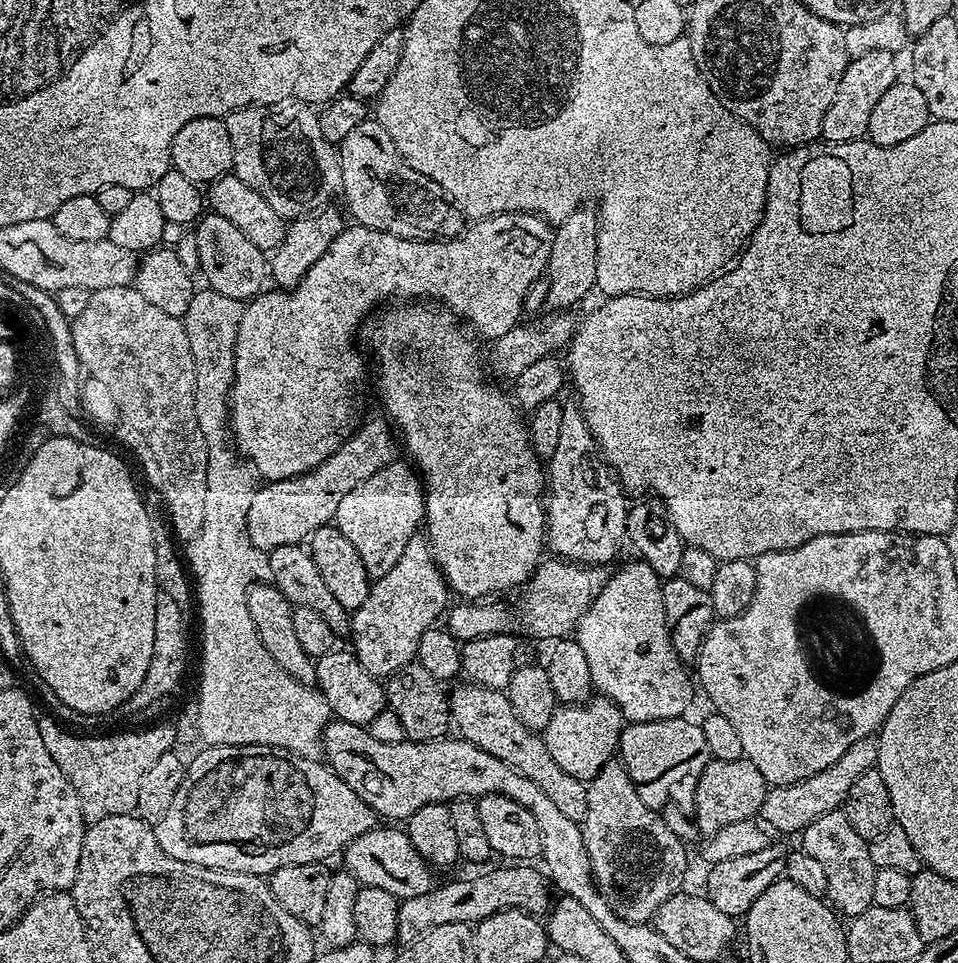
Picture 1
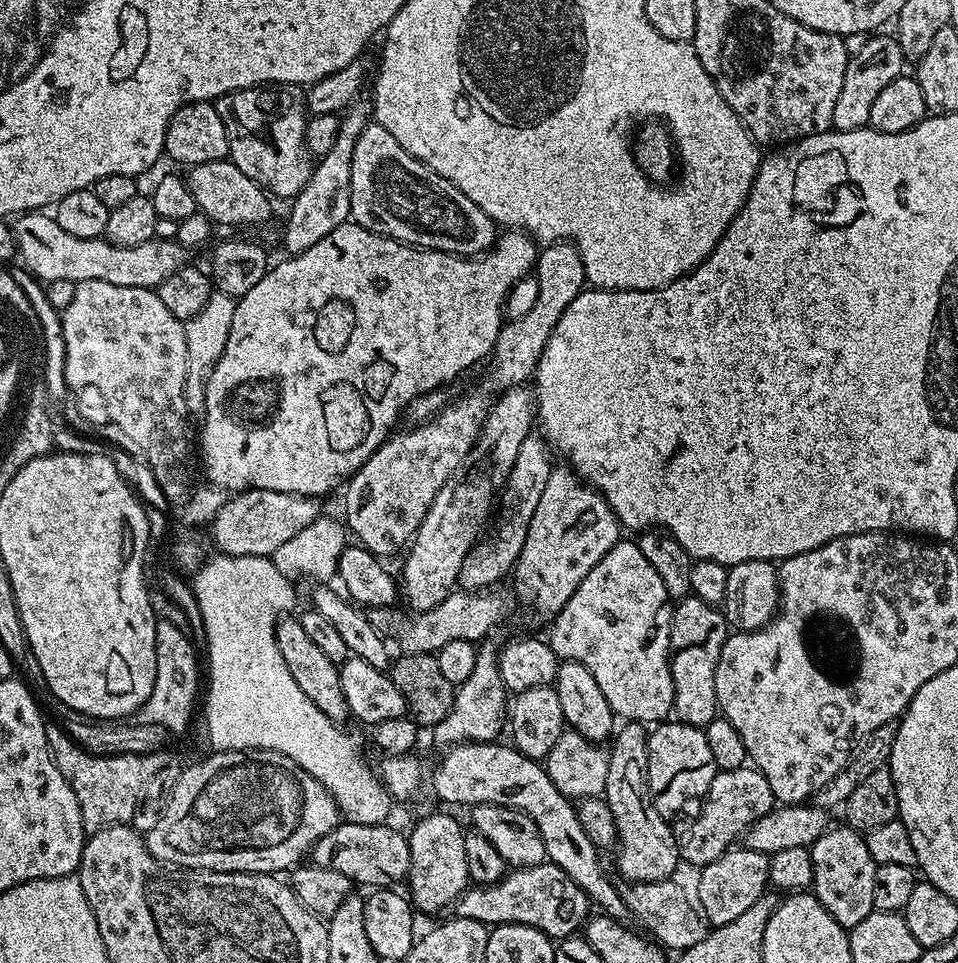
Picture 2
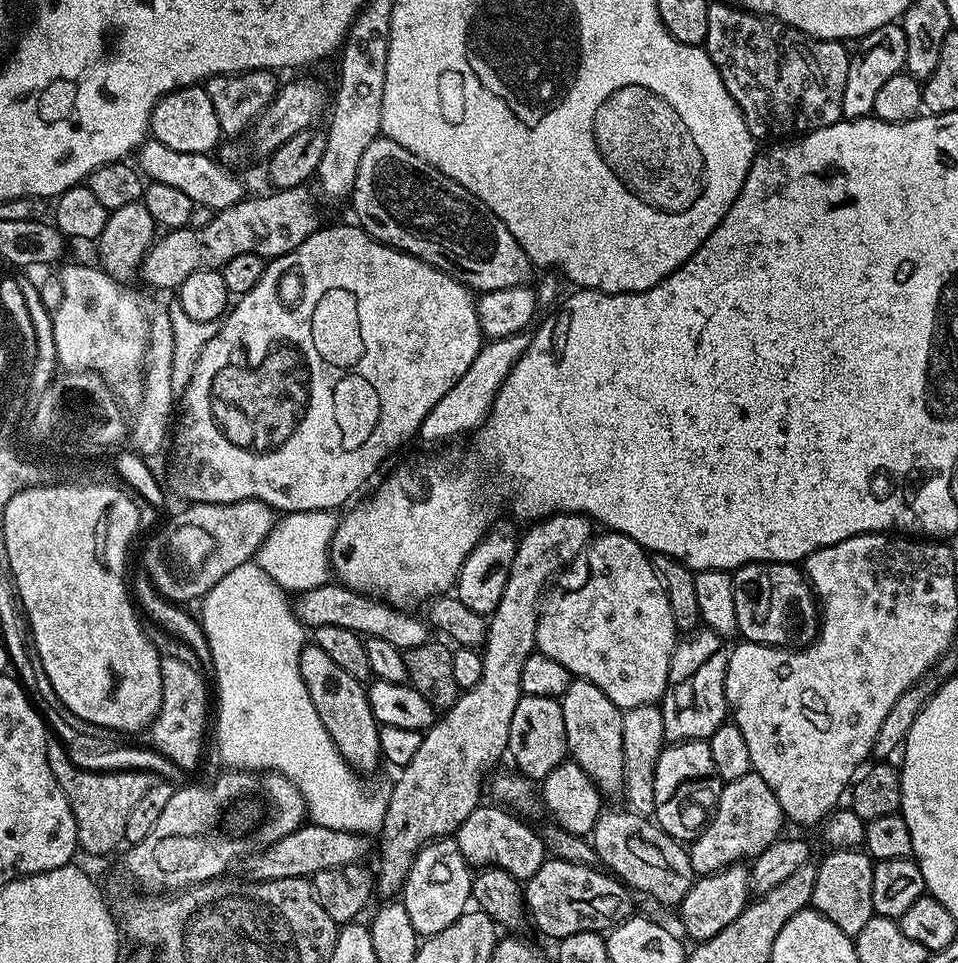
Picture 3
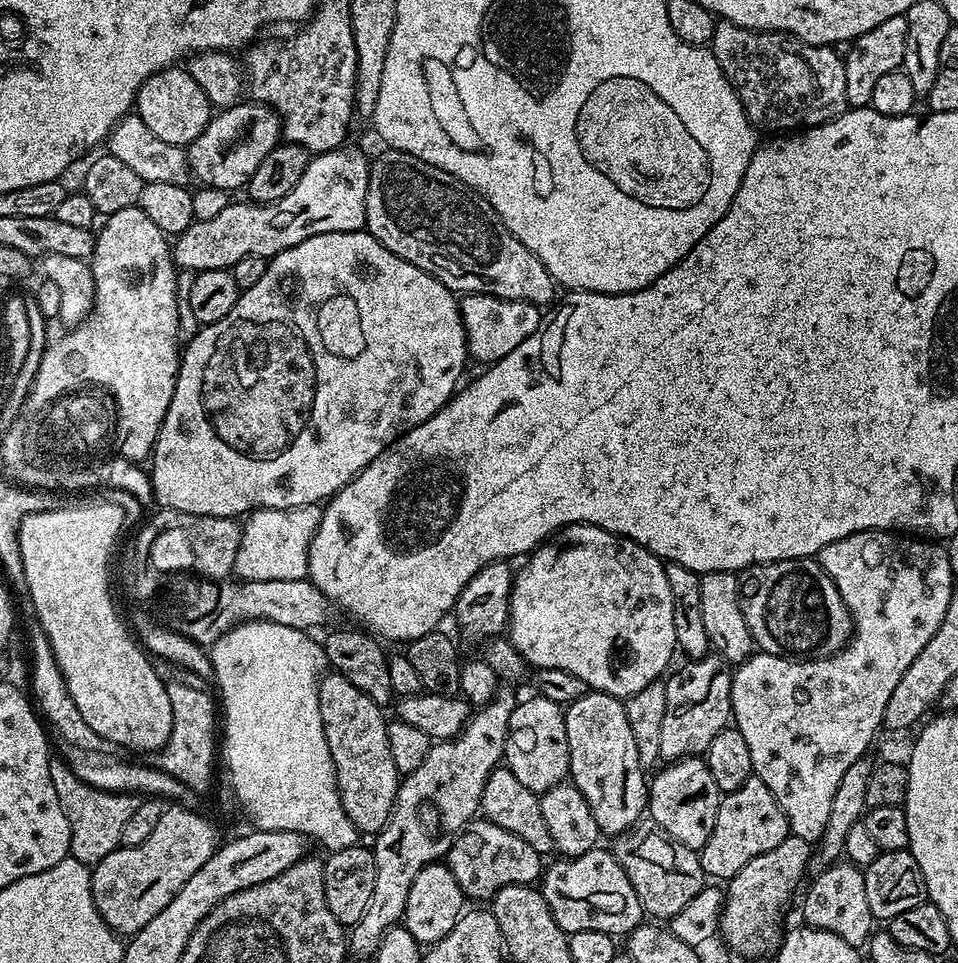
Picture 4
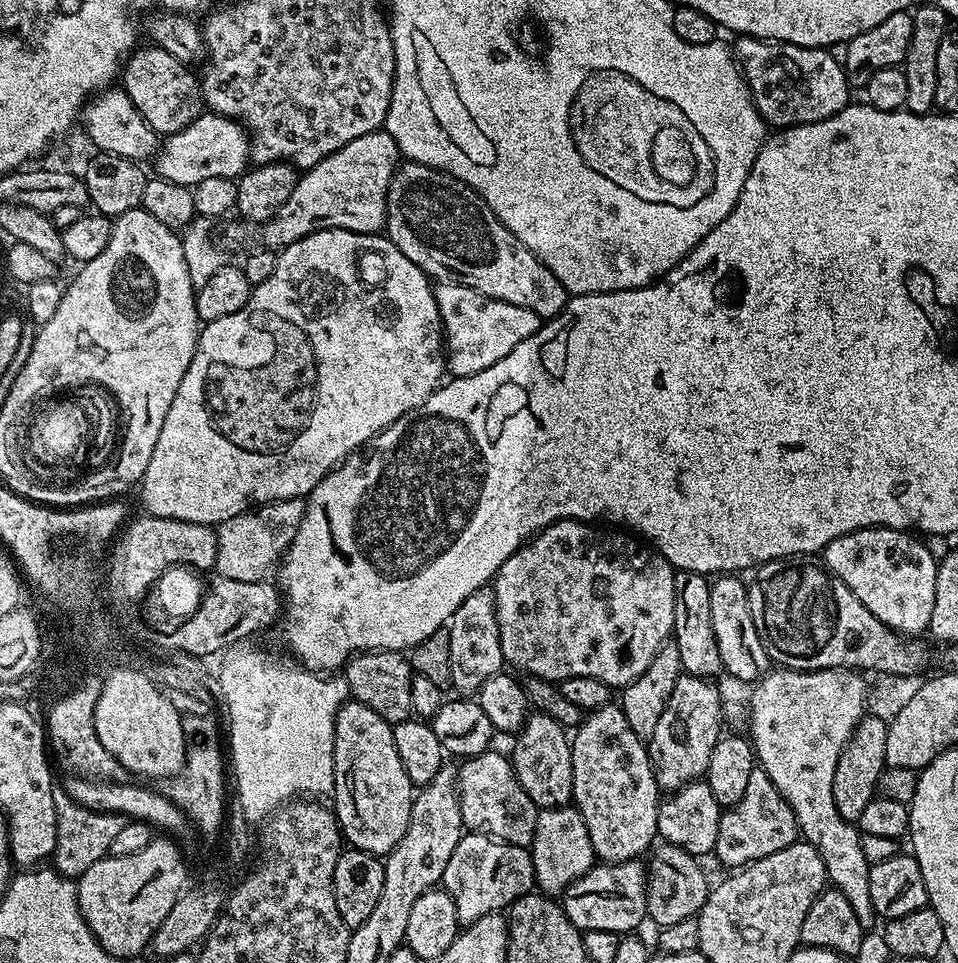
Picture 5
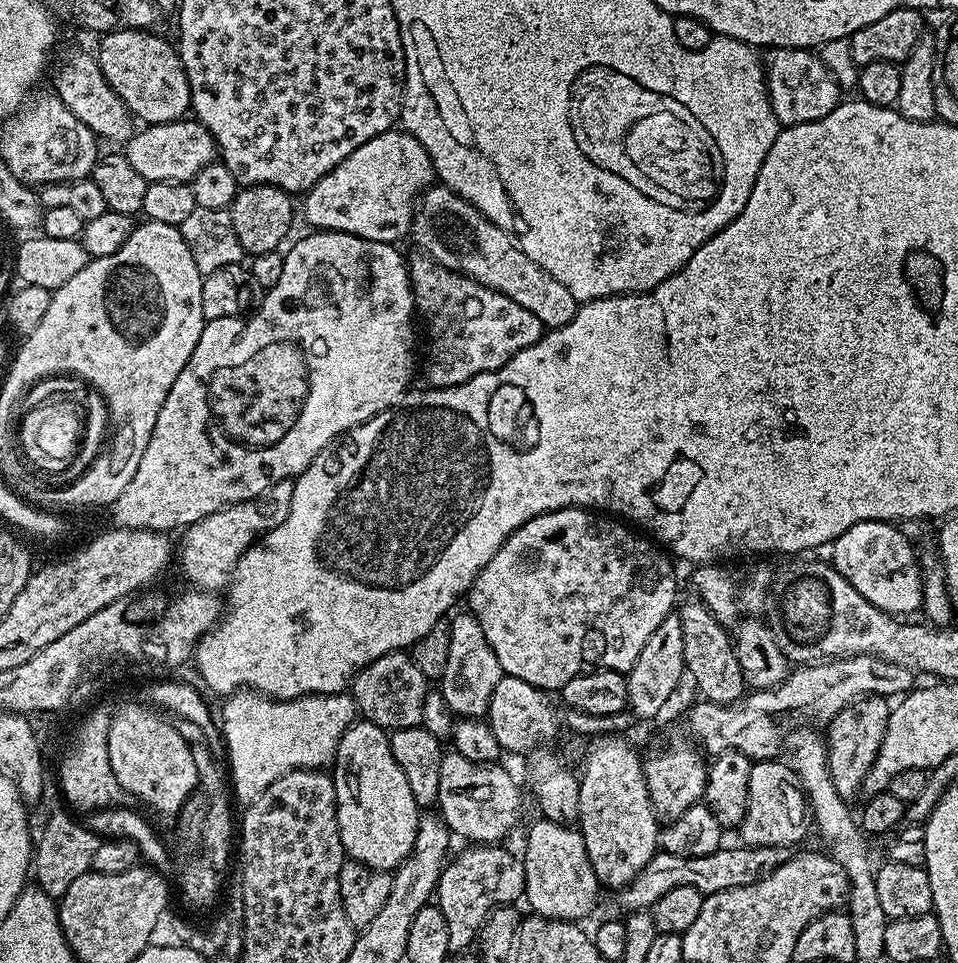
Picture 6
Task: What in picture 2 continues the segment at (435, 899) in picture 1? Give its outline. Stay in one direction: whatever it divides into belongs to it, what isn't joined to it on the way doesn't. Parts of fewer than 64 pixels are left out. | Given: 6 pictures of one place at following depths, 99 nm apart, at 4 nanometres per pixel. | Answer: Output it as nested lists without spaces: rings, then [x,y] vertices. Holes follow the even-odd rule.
[[[545,862],[529,868],[512,868],[493,884],[469,886],[454,905],[456,916],[477,920],[489,926],[525,924],[542,930],[542,934],[559,942],[565,936],[579,933],[589,919],[590,901],[557,864]]]

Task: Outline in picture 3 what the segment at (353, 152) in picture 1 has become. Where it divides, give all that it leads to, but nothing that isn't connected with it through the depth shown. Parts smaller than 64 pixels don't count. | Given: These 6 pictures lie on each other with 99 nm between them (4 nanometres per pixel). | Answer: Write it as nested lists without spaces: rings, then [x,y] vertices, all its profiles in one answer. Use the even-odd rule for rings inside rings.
[[[378,138],[366,146],[351,200],[355,219],[369,236],[425,260],[477,293],[506,290],[531,281],[534,265],[500,219],[470,190],[398,146],[398,142]]]

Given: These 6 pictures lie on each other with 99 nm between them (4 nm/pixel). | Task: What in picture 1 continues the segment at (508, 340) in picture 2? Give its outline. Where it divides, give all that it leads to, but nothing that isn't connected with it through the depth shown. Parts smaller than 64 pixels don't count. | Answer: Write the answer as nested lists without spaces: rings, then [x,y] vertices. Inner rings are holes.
[[[595,207],[575,208],[555,225],[550,246],[546,275],[550,282],[547,307],[552,310],[570,310],[579,300],[587,298],[596,288],[598,274],[598,230],[600,217]],[[387,464],[382,470],[370,474],[370,478],[358,482],[354,490],[342,498],[336,511],[336,528],[350,538],[372,578],[384,576],[386,570],[394,567],[394,562],[402,558],[402,550],[406,550],[406,542],[418,535],[425,519],[426,485],[417,469],[405,464]]]

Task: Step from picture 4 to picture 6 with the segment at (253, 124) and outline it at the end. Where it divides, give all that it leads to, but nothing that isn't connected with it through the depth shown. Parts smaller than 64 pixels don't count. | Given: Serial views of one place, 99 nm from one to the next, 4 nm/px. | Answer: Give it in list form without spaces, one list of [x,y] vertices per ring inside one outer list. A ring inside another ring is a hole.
[[[195,118],[175,120],[169,124],[149,124],[141,129],[141,132],[140,129],[133,131],[122,151],[126,162],[130,162],[130,166],[150,182],[189,183],[202,166],[217,159],[218,149],[210,130]]]

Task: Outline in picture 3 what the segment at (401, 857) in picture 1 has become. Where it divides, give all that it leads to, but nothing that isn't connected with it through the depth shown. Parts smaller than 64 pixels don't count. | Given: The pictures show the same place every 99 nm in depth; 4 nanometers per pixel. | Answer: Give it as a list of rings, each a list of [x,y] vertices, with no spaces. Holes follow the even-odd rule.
[[[311,822],[301,824],[294,834],[286,834],[269,848],[255,852],[239,861],[238,869],[245,881],[281,880],[282,878],[310,878],[318,874],[318,870],[330,870],[334,866],[346,866],[367,861],[368,851],[374,848],[373,841],[367,836],[350,834],[342,830],[329,830],[326,826],[318,826]]]

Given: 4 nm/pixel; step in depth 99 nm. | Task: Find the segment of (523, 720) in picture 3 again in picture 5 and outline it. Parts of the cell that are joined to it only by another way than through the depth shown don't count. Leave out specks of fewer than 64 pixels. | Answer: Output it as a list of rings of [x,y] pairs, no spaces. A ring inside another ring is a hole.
[[[533,711],[528,719],[524,721],[524,727],[520,729],[515,737],[516,745],[510,751],[512,769],[516,772],[518,782],[522,790],[536,803],[537,809],[563,808],[572,804],[572,745],[569,733],[565,727],[560,725],[554,718],[546,714]]]

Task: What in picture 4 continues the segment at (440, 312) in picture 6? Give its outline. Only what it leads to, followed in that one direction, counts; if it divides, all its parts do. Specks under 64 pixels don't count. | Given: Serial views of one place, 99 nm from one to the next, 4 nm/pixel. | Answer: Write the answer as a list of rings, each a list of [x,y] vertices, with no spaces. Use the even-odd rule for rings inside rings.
[[[464,294],[459,297],[460,313],[466,330],[468,355],[473,361],[481,360],[481,365],[491,366],[497,360],[506,358],[530,334],[539,330],[542,323],[541,309],[525,300],[503,300],[497,296]]]

